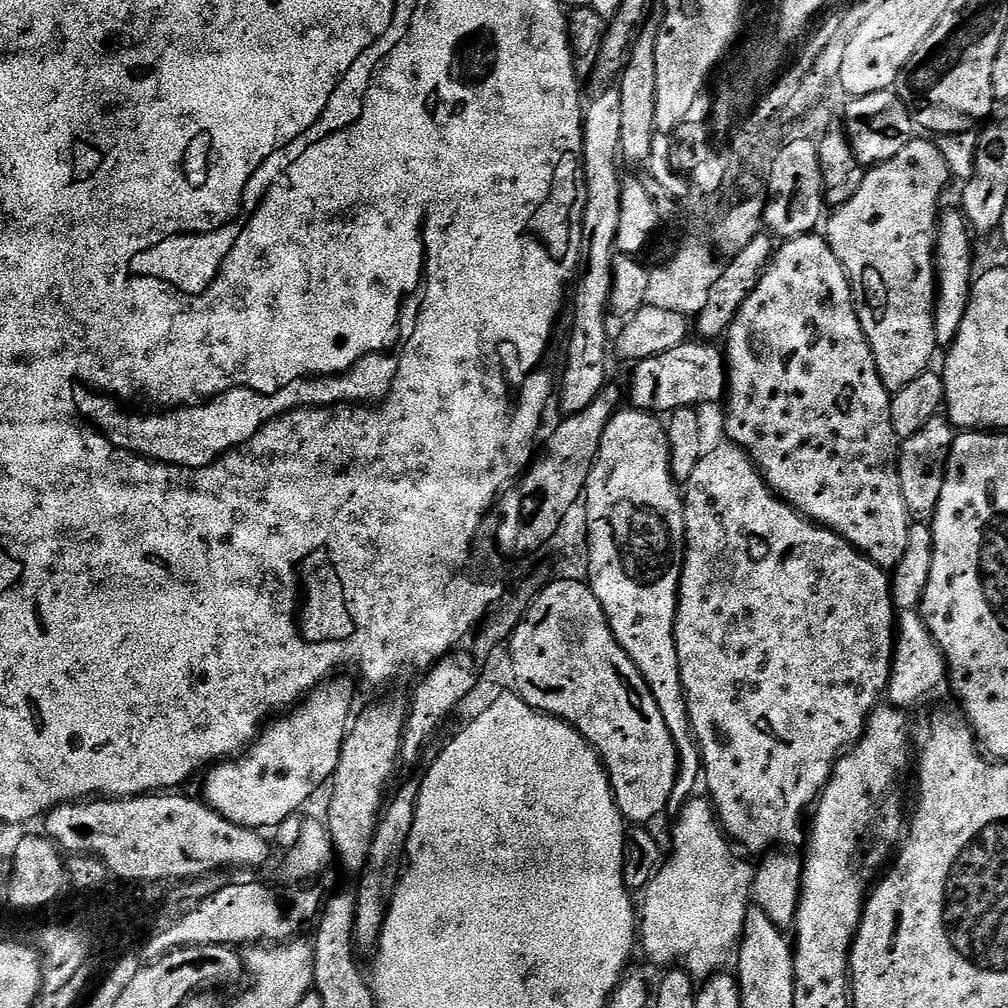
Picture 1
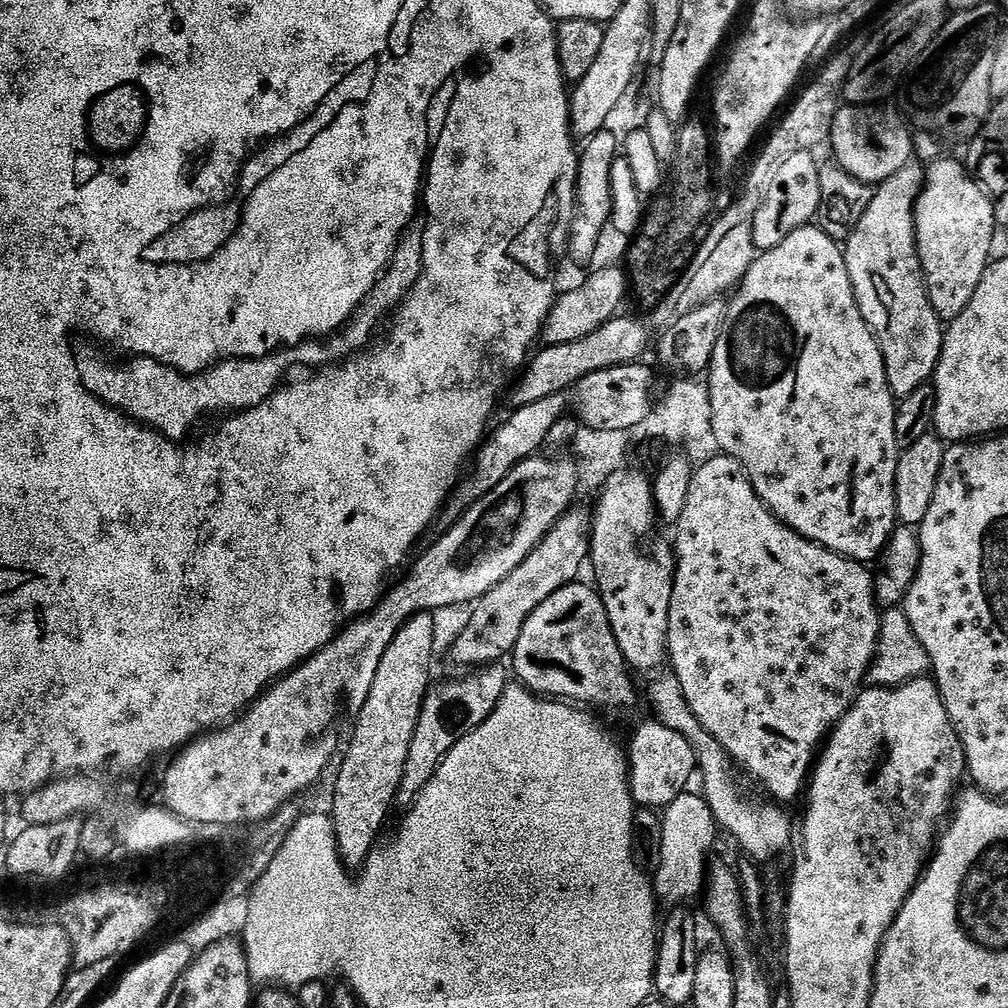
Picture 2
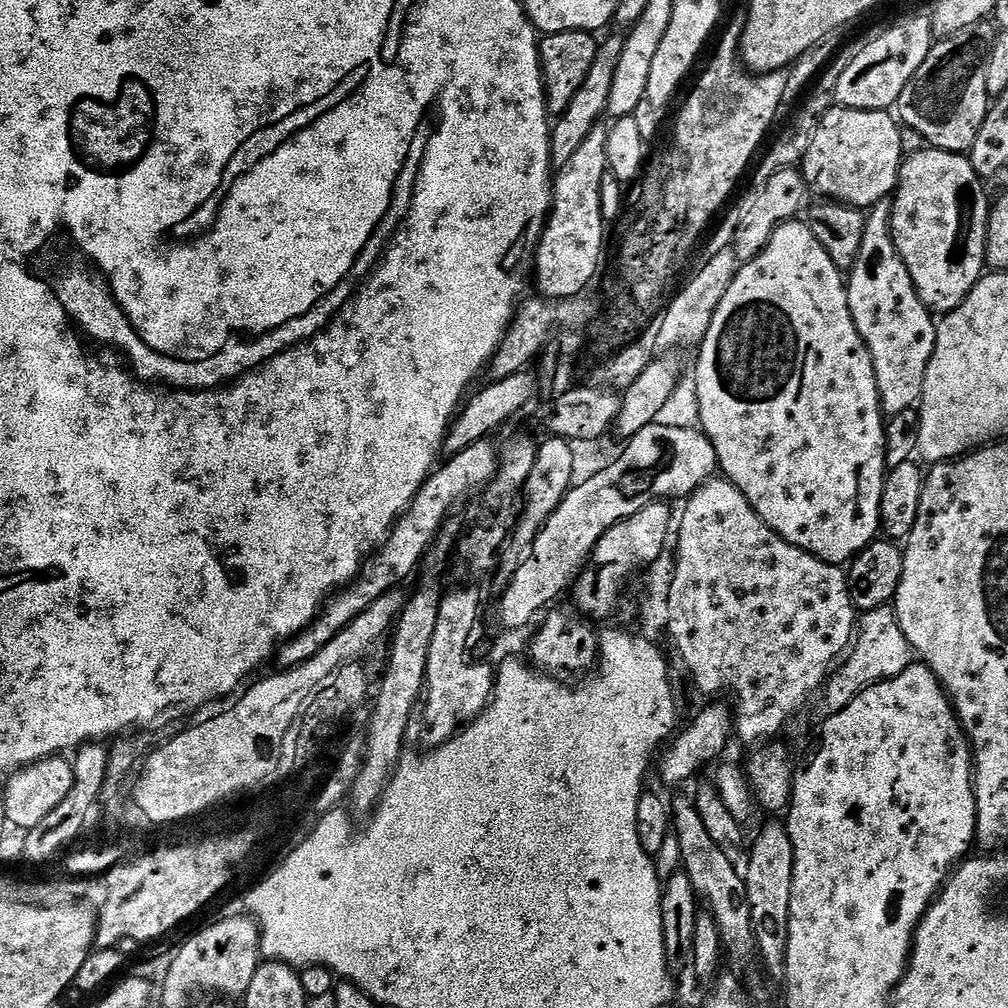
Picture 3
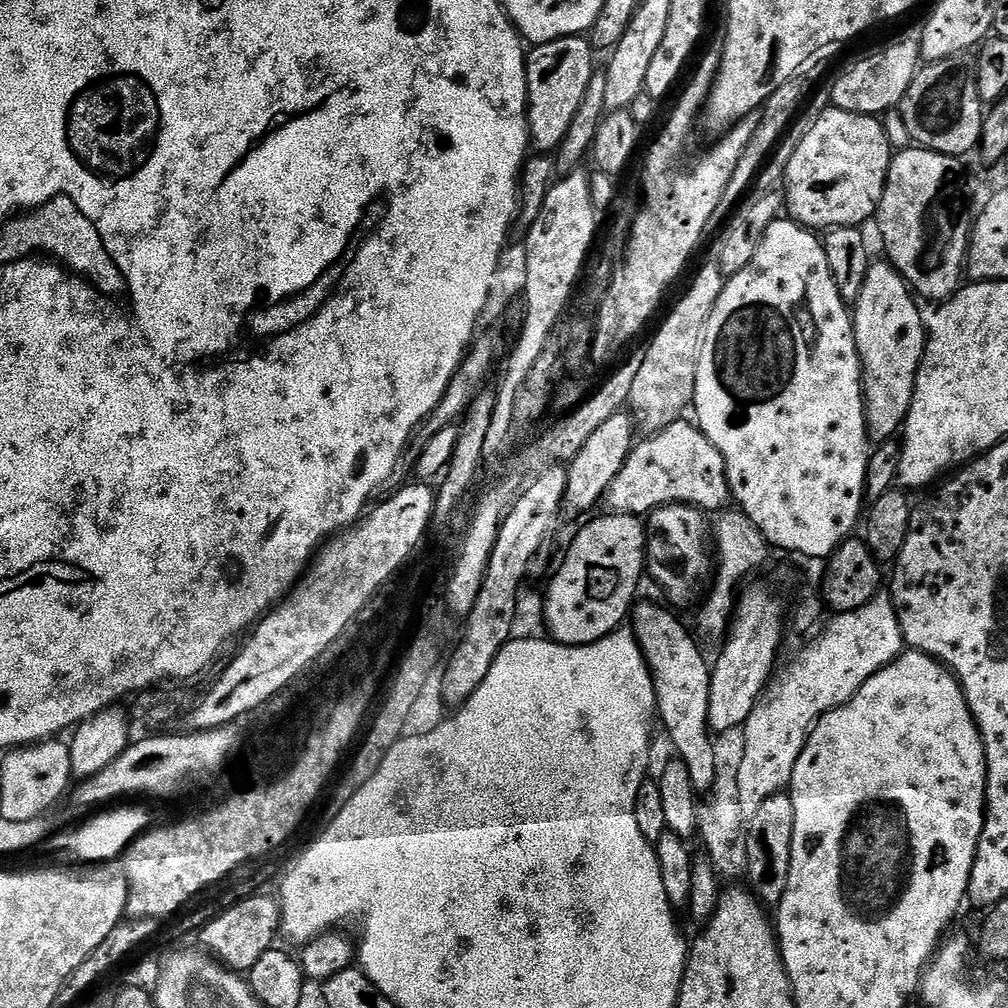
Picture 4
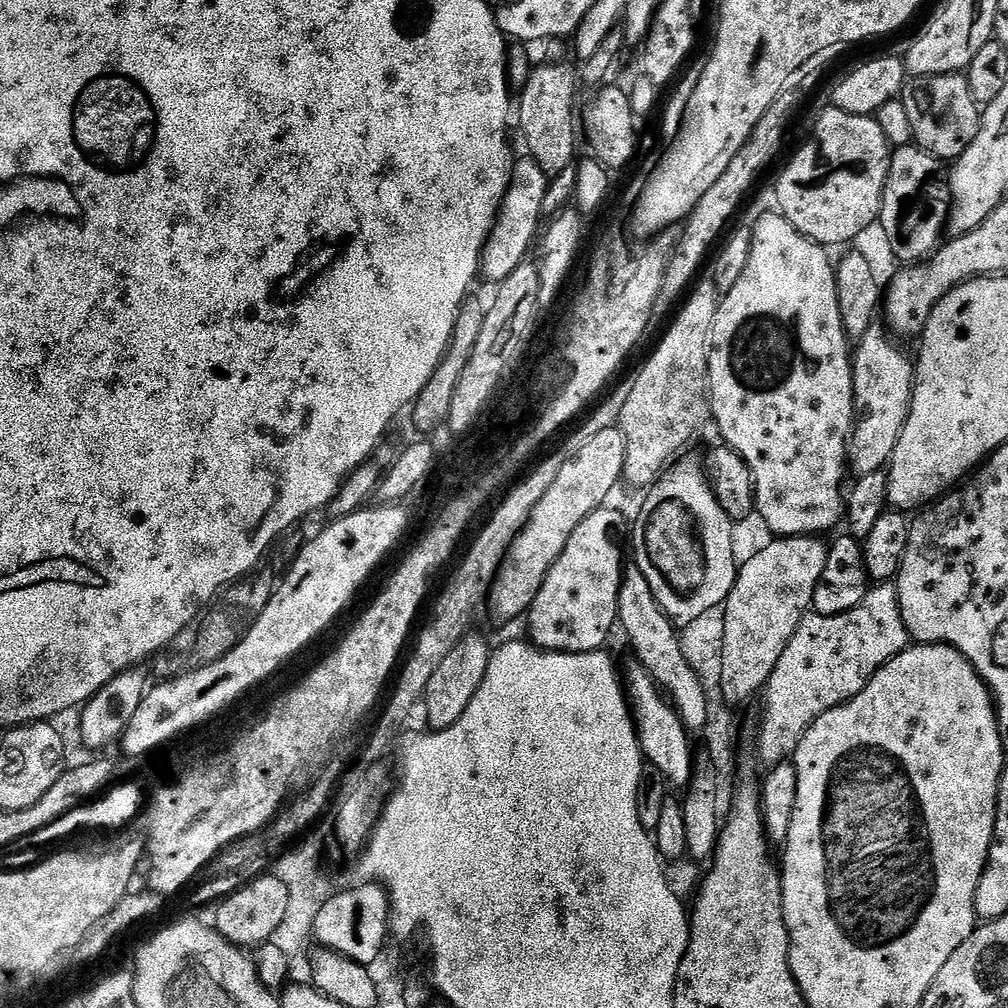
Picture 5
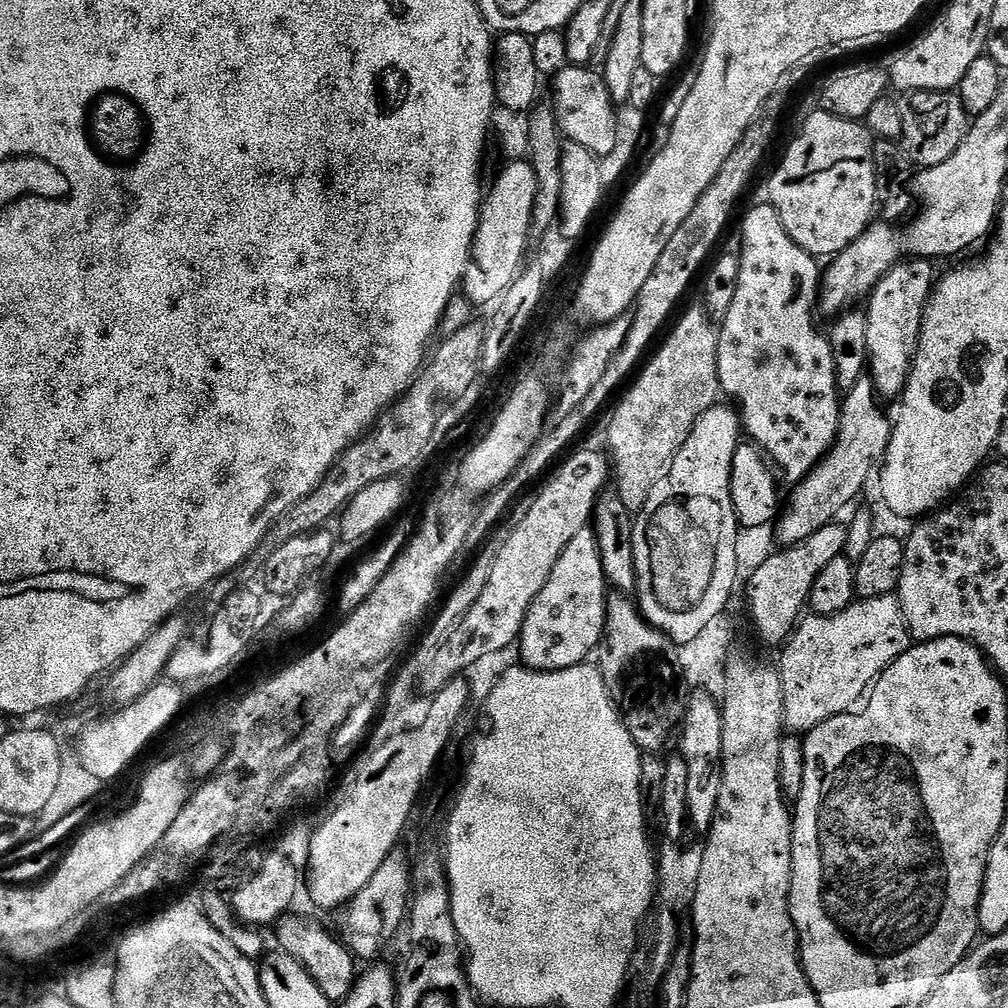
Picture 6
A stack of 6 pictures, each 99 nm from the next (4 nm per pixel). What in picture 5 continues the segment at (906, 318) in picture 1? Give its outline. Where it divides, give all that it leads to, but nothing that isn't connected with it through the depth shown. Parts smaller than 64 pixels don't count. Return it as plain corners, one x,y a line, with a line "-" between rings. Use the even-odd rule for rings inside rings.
873,322
854,348
852,401
856,407
856,415
852,437
848,440
848,468
856,478
887,469
908,417
912,401
914,360
895,342
897,343
883,323

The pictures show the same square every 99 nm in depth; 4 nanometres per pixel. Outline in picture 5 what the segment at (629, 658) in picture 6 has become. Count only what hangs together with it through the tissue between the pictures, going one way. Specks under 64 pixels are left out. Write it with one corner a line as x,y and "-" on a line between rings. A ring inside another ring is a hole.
632,662
628,669
623,669
622,683
632,718
632,727
635,728
640,743
641,756
649,763
654,762
657,774
665,780
663,783
669,789
687,788
692,776
694,751
692,752
692,744
688,741
690,734
677,715
676,709
662,695
660,687
652,681
652,675
645,668
641,668
639,663

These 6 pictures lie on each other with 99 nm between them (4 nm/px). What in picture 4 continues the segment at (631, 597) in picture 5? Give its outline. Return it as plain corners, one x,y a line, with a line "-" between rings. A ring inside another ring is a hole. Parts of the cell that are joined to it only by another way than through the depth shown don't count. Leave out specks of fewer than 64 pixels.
637,603
630,613
630,627
652,672
659,723
664,723
676,747
675,755
683,760
686,770
690,770
690,782
694,782
694,790
698,794
708,794
715,785
714,744
708,727
712,670
709,661
704,661
695,638
671,612
673,609
668,608

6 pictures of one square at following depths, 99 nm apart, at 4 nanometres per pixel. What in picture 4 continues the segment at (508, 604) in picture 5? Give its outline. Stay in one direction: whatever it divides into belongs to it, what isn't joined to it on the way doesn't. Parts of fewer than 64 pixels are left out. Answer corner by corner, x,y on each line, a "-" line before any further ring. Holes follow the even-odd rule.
627,411
614,414
603,426
598,426
590,438
586,438
586,446
578,450
578,454
567,465
568,481
564,494
565,509
572,512
588,512
596,503
603,501
608,495
608,487
614,482
626,462
626,458
634,447
632,435
637,435
638,429
633,417

